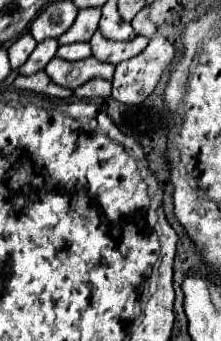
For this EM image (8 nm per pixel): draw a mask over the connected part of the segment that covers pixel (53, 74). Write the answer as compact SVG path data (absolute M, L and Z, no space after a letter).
M54 57L44 71L54 83L70 89L76 89L94 77L102 77L108 81L114 77L114 65L96 61L96 57L88 57L82 61L62 61L60 57Z

